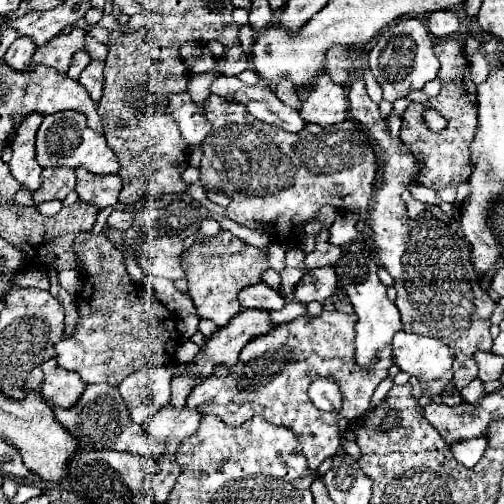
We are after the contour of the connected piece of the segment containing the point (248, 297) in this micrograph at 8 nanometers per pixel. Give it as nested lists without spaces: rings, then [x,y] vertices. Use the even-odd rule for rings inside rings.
[[[265,282],[255,284],[251,288],[245,288],[239,294],[239,304],[245,310],[265,310],[265,312],[273,312],[273,310],[281,310],[285,306],[283,296],[279,296],[275,290],[271,290]]]

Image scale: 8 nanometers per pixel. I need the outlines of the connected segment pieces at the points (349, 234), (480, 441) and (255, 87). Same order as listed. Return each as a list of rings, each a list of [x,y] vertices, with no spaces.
[[[339,212],[339,216],[337,216],[337,220],[335,220],[335,224],[331,226],[331,230],[329,230],[329,244],[333,244],[333,246],[339,246],[339,248],[343,248],[343,246],[347,246],[351,240],[357,240],[357,230],[355,230],[355,216],[351,216],[349,212],[345,214],[345,212]]]
[[[475,438],[475,440],[465,440],[465,442],[459,442],[455,444],[455,448],[451,448],[455,452],[455,458],[459,462],[463,462],[465,466],[475,466],[485,450],[487,450],[487,440],[485,438]]]
[[[217,76],[211,92],[245,104],[249,114],[287,132],[299,132],[309,124],[295,108],[283,104],[273,92],[267,92],[263,84],[245,84],[237,76]]]

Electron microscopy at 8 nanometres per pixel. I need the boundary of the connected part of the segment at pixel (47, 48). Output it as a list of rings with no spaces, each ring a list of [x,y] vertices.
[[[73,28],[71,34],[59,34],[53,40],[49,40],[49,44],[39,46],[39,50],[35,52],[35,60],[29,68],[45,64],[65,74],[71,64],[73,54],[83,50],[83,46],[85,46],[85,30]]]

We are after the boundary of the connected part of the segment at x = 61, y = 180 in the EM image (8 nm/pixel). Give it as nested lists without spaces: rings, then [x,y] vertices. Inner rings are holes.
[[[43,168],[43,184],[31,196],[35,204],[47,202],[47,200],[63,200],[73,188],[75,188],[75,170]]]

